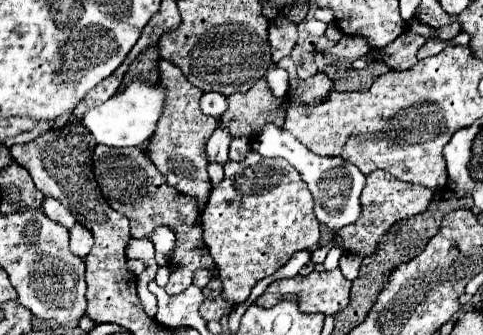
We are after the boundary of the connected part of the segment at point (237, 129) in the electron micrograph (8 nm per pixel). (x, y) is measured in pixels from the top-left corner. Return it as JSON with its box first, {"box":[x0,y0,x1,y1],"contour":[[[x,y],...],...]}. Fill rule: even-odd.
{"box":[220,79,288,139],"contour":[[[260,79],[250,91],[234,93],[228,97],[228,109],[220,117],[220,123],[230,129],[232,137],[254,139],[266,123],[282,127],[288,99],[276,99],[266,83]]]}

